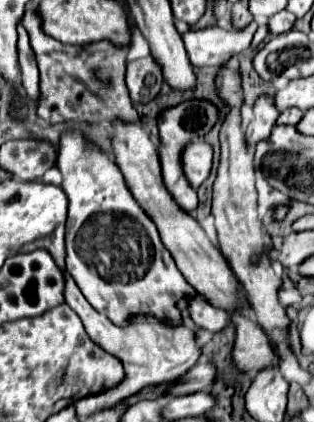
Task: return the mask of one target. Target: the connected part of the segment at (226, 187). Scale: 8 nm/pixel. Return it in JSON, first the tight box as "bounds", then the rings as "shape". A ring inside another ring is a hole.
{"bounds":[213,63,289,335],"shape":[[[225,63],[215,79],[217,95],[225,101],[227,115],[223,119],[219,141],[221,141],[221,159],[217,167],[217,179],[213,183],[213,217],[215,227],[219,235],[219,247],[225,259],[229,261],[233,273],[241,281],[241,287],[245,289],[251,309],[255,311],[257,321],[267,331],[269,327],[281,327],[287,335],[289,319],[285,315],[285,307],[277,303],[277,289],[281,287],[281,275],[273,267],[273,261],[269,257],[269,251],[273,249],[273,241],[263,235],[261,223],[257,221],[257,191],[255,191],[255,173],[253,173],[253,155],[245,141],[243,131],[243,87],[241,87],[241,71],[235,65]],[[255,257],[255,261],[251,261]]]}

